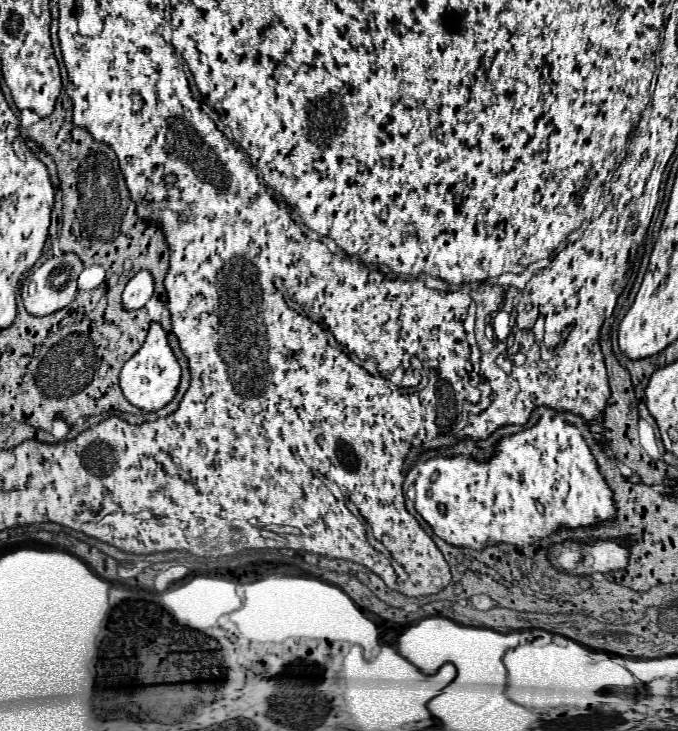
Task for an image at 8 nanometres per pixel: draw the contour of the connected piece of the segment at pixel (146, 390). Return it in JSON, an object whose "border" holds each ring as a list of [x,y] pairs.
{"border":[[[150,323],[150,331],[144,345],[134,357],[126,361],[126,365],[120,371],[122,393],[132,405],[144,411],[158,411],[174,399],[178,385],[180,385],[180,365],[168,345],[166,331],[160,327],[160,323]]]}

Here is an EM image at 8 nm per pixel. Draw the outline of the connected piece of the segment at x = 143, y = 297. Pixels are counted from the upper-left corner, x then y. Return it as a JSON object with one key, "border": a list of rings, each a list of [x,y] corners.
{"border":[[[138,271],[126,285],[122,293],[124,309],[140,309],[154,295],[154,279],[148,271]]]}

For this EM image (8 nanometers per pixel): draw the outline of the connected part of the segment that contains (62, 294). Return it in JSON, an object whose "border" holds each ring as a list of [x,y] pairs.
{"border":[[[62,253],[62,255],[54,255],[48,261],[44,261],[38,269],[34,269],[24,285],[22,285],[22,301],[24,307],[30,315],[50,315],[54,311],[64,309],[74,297],[76,297],[76,279],[82,271],[82,261],[76,253]]]}

